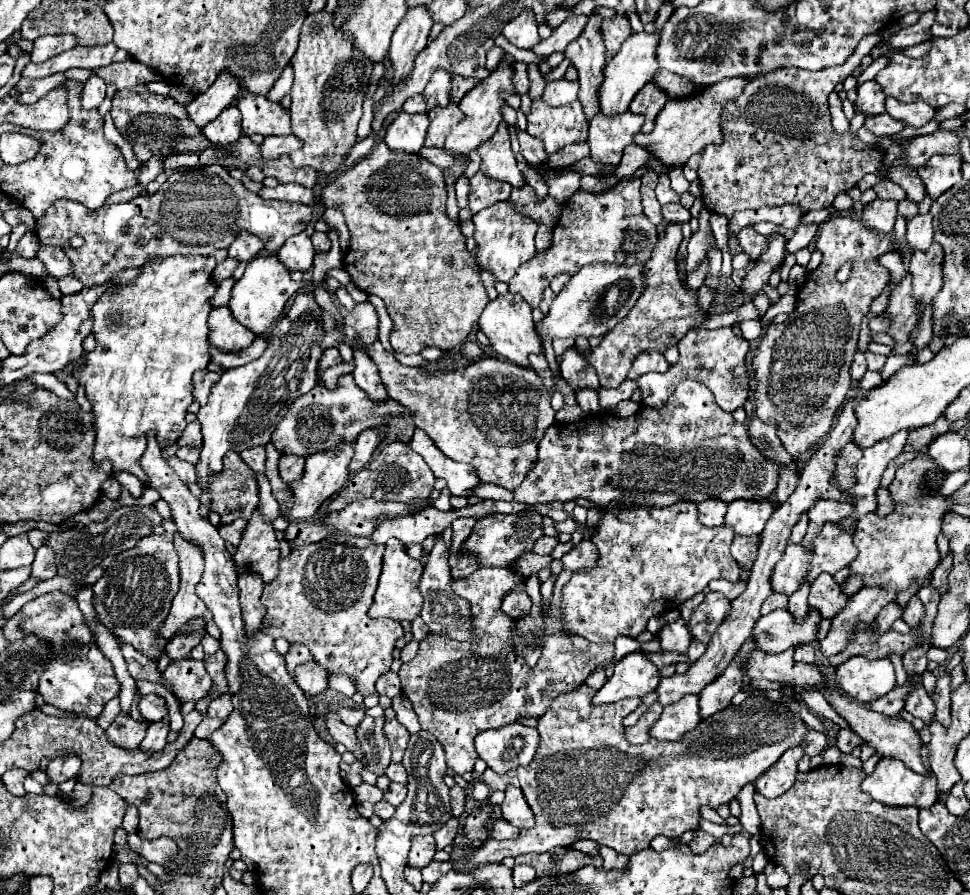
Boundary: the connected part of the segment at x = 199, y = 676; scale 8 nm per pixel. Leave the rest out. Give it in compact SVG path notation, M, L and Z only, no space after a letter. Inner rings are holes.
M194 658L170 662L168 668L162 672L162 676L180 704L198 702L212 688L212 680L204 670L204 664Z

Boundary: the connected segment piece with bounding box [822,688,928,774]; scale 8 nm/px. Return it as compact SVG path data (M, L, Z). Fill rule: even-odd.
M826 688L822 694L824 694L824 698L836 708L836 712L838 712L844 720L848 720L850 728L852 728L858 736L862 736L862 738L866 740L866 744L870 744L870 746L876 750L878 756L882 756L882 758L886 758L886 756L888 756L888 758L898 758L898 760L902 760L908 768L912 768L914 772L918 772L918 774L928 774L928 766L922 762L922 756L920 756L920 750L922 750L926 744L922 742L920 732L912 728L912 724L908 724L906 720L902 720L902 718L898 718L898 716L896 716L896 718L880 716L878 712L872 712L872 710L868 710L866 706L848 700L846 696L842 696L842 694L840 694L838 690L834 690L834 688Z

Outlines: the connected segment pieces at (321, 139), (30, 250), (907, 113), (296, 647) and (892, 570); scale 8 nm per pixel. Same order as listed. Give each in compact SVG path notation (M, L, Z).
M320 10L310 14L300 32L300 44L292 56L292 132L302 140L302 148L290 154L296 168L310 166L318 174L332 174L344 166L352 146L358 142L356 126L362 118L362 100L368 90L372 62L352 52L352 40L344 38L332 26L332 14Z
M26 232L22 236L22 240L18 242L18 256L28 256L28 258L36 258L36 252L40 248L40 240L34 232Z
M887 96L886 112L893 118L900 118L902 122L906 122L908 126L924 126L926 122L930 122L934 118L934 108L928 106L926 102L912 102L912 104L900 104L898 100Z
M292 644L290 650L288 650L288 654L286 654L284 658L286 658L286 668L288 668L290 676L292 676L294 668L296 668L298 664L304 664L304 662L310 662L310 660L312 660L312 654L310 654L308 648L304 648L302 644Z
M930 492L920 504L896 504L890 516L878 516L876 512L866 514L854 532L854 546L858 548L856 560L850 564L850 574L862 578L864 586L882 586L888 592L904 592L912 584L928 586L932 572L940 564L940 552L936 538L948 504L944 496Z

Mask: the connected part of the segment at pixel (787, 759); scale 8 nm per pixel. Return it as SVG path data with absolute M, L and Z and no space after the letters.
M804 742L792 750L786 750L776 764L772 764L760 778L756 778L756 792L776 798L784 794L788 788L792 788L798 772L798 760L804 756L804 750Z

